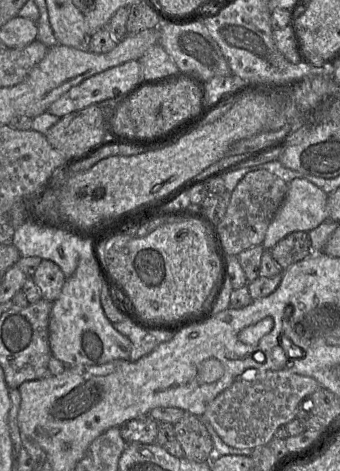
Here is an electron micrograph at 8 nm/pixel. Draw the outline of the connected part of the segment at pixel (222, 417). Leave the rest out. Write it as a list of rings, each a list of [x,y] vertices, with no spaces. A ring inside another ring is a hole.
[[[246,370],[233,384],[222,391],[207,407],[204,416],[218,436],[234,448],[256,448],[267,445],[280,426],[296,418],[299,403],[319,390],[312,377],[285,370]]]

